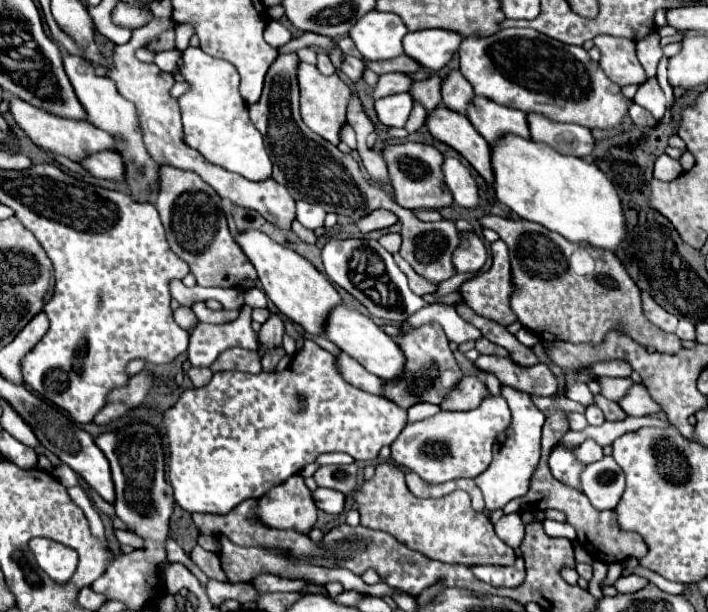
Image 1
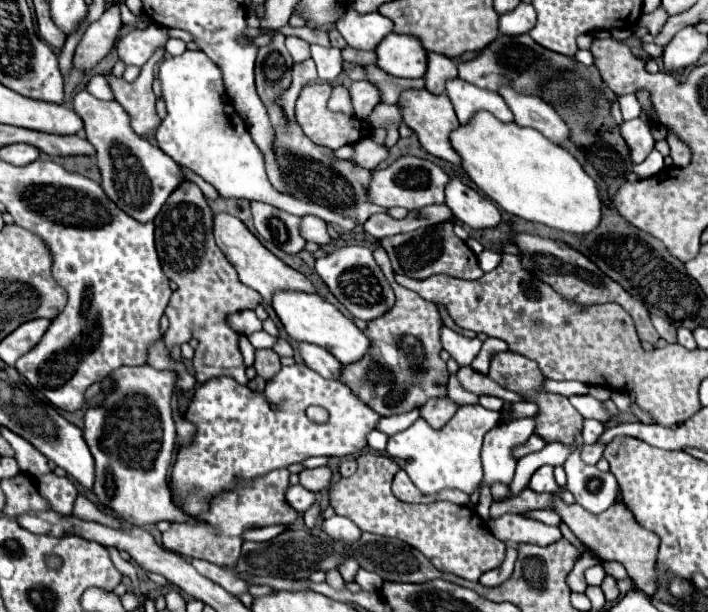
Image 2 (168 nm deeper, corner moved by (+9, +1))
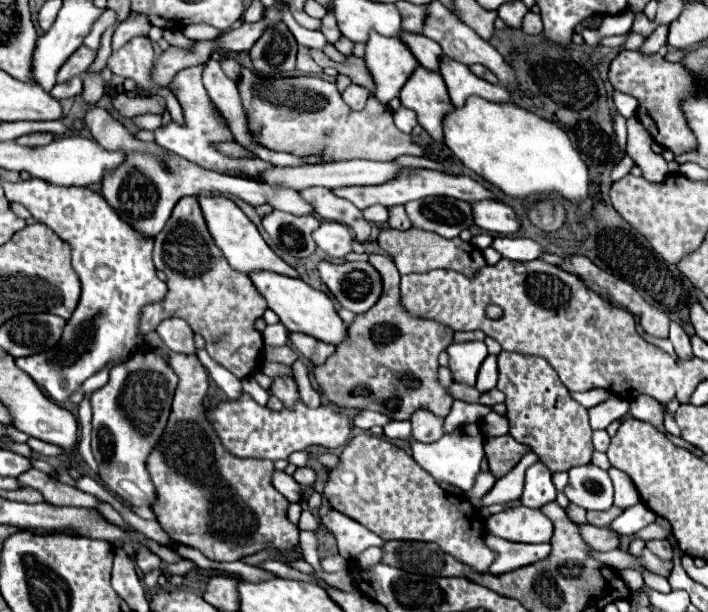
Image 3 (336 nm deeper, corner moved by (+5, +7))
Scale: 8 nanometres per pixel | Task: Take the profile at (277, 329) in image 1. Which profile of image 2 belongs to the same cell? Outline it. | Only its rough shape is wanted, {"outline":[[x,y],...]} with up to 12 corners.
{"outline":[[256,350],[254,370],[270,382],[278,372],[280,356],[274,350]]}

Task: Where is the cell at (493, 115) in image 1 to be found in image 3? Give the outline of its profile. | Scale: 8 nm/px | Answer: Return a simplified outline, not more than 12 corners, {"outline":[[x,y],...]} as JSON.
{"outline":[[448,56],[440,76],[456,108],[470,96],[510,102],[510,92],[474,76],[466,64]]}

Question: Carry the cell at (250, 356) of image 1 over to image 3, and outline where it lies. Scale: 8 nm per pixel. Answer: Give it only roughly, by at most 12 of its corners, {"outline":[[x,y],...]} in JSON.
{"outline":[[198,196],[154,238],[168,296],[140,332],[184,318],[212,360],[250,376],[266,300],[230,268]]}

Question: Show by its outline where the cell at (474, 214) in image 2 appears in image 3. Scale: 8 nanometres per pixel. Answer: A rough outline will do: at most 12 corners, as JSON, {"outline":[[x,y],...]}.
{"outline":[[500,200],[470,202],[476,226],[498,234],[520,228],[514,210]]}

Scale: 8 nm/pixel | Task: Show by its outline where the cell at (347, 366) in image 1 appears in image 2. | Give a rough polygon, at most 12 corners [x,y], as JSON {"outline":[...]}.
{"outline":[[316,344],[298,346],[304,364],[320,376],[340,376],[342,366]]}

